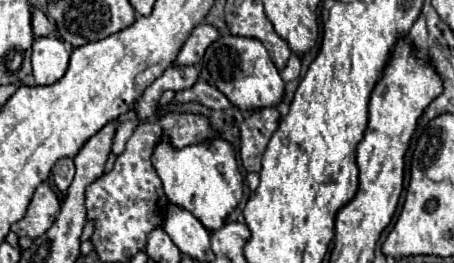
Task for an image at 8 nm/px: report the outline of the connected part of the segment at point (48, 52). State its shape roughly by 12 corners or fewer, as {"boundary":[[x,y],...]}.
{"boundary":[[54,36],[36,38],[34,82],[58,82],[70,58]]}

